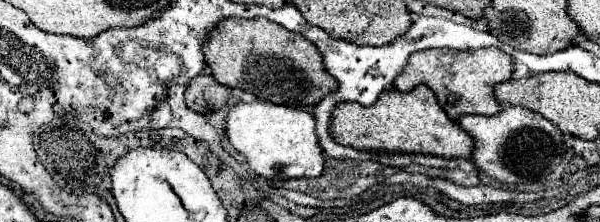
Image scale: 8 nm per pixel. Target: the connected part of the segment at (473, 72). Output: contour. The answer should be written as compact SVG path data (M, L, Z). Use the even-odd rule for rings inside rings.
M479 48L479 50L423 50L409 56L405 70L395 78L395 88L401 92L409 92L419 84L429 86L439 106L447 112L451 120L457 120L465 114L497 114L503 106L497 102L493 94L493 86L499 82L511 80L513 62L511 56L501 52L499 48Z

